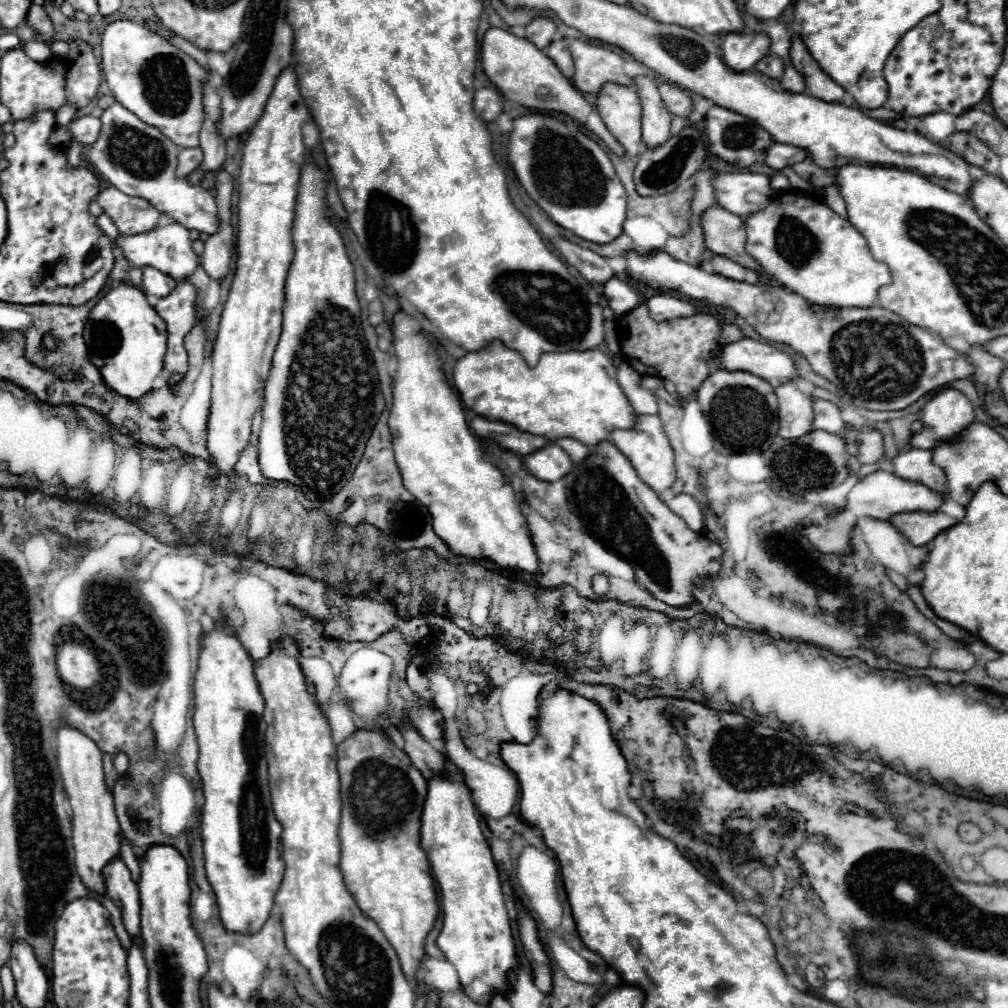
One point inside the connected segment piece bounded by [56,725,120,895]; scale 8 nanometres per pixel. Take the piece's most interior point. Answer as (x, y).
(95, 829)

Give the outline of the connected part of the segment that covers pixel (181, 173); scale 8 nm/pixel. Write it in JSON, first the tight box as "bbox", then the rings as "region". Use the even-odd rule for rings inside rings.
{"bbox":[178,149,202,177],"region":[[[182,149],[180,157],[178,157],[178,177],[186,177],[190,175],[198,163],[202,163],[202,149]]]}

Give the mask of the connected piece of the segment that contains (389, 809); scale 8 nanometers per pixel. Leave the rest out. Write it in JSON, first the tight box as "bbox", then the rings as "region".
{"bbox":[338,731,438,985],"region":[[[354,731],[338,745],[342,783],[342,861],[346,889],[364,915],[372,917],[398,953],[404,975],[418,985],[424,943],[438,917],[438,897],[430,863],[420,847],[422,807],[428,781],[390,737],[380,731]]]}

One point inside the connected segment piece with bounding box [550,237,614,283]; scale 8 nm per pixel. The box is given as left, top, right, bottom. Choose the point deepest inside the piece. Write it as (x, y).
(593, 267)

